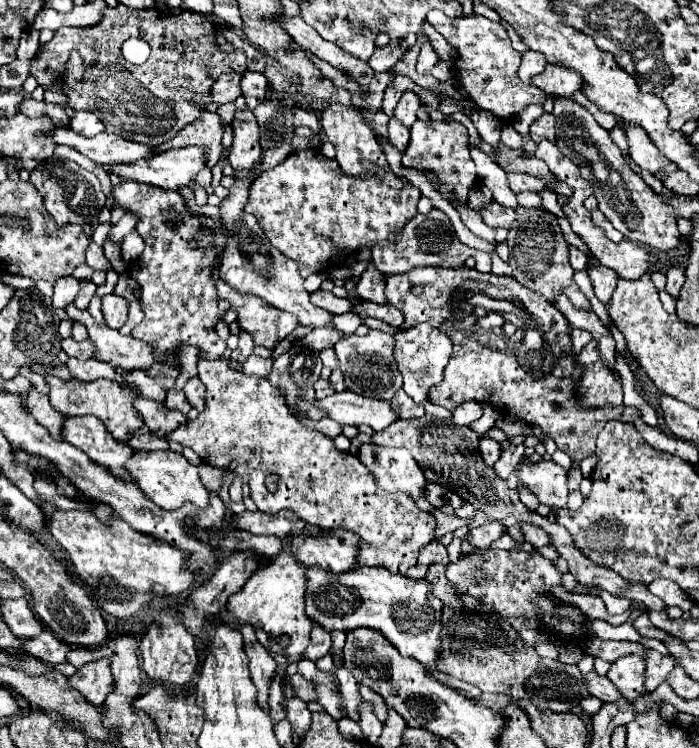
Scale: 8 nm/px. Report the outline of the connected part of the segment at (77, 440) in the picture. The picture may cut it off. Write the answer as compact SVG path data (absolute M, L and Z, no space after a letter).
M73 416L65 420L63 428L65 442L83 450L91 460L105 466L119 480L129 482L129 472L125 472L125 460L133 456L133 448L125 442L113 440L105 426L95 416Z

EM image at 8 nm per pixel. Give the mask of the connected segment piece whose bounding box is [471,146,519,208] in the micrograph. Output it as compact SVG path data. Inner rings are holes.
M477 146L471 150L471 158L477 164L479 182L493 192L493 200L499 204L505 204L507 208L517 208L519 204L515 200L515 194L507 184L507 172Z

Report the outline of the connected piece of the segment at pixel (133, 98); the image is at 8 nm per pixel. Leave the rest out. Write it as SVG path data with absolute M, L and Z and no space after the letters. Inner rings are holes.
M123 4L105 8L101 24L95 24L93 28L59 28L53 40L41 46L41 54L31 60L31 76L35 76L43 88L49 88L53 78L63 72L73 50L85 60L87 72L81 84L67 90L71 94L69 104L75 110L93 112L109 134L125 136L149 146L161 146L201 116L211 104L209 88L213 86L213 80L225 72L243 74L247 70L245 52L223 52L217 48L213 20L189 10L173 14L157 8L133 10ZM129 36L143 38L151 46L151 56L141 66L129 64L121 54L121 44Z

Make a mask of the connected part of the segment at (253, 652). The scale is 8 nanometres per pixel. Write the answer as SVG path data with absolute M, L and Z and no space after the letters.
M229 622L229 626L239 628L243 634L243 642L245 642L245 652L249 656L249 670L251 670L251 680L257 686L257 704L263 708L265 714L271 714L271 706L269 706L269 690L271 684L275 680L275 670L277 670L277 662L267 654L267 650L259 644L259 640L255 638L255 630L251 624L235 624Z

